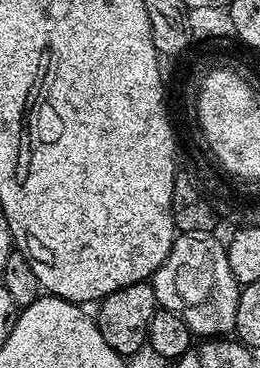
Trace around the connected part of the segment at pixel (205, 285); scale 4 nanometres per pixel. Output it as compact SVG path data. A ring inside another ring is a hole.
M180 234L176 236L166 261L159 266L151 278L156 304L162 309L177 312L189 325L194 336L201 339L212 339L230 334L236 323L237 301L239 300L240 284L233 277L229 266L226 244L217 241L214 236L194 236Z

